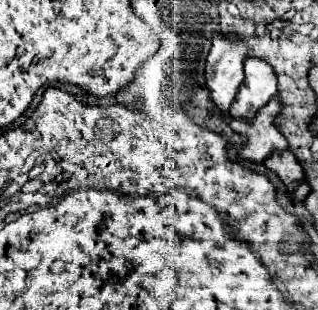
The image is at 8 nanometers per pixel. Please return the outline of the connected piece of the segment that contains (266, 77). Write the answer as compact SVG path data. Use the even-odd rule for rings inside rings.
M246 59L244 65L246 79L230 107L232 119L254 121L260 107L264 107L278 91L278 81L274 69L262 59Z

